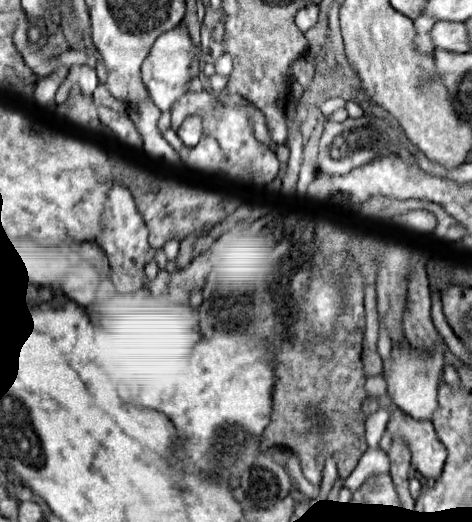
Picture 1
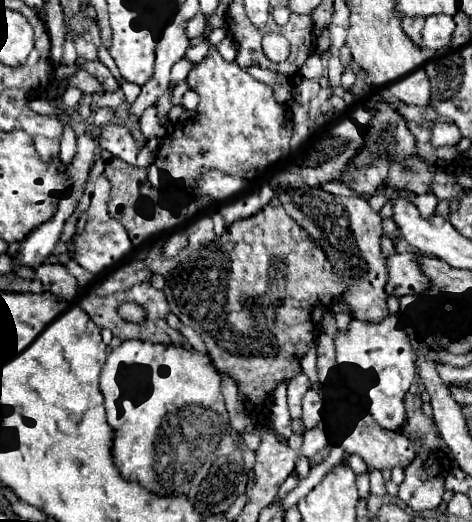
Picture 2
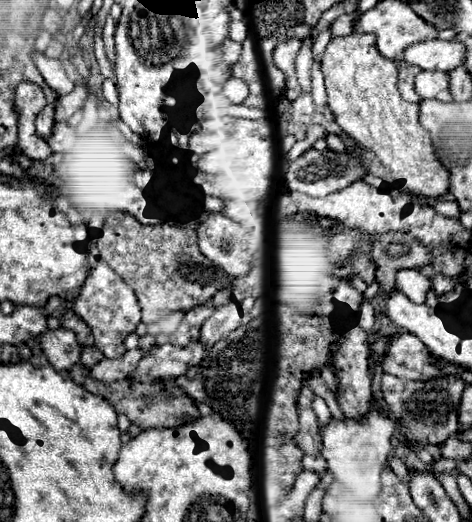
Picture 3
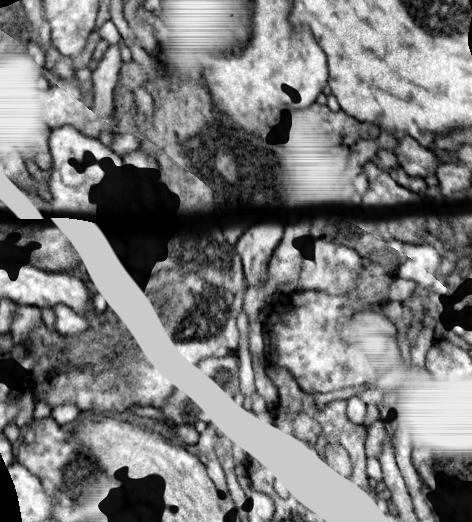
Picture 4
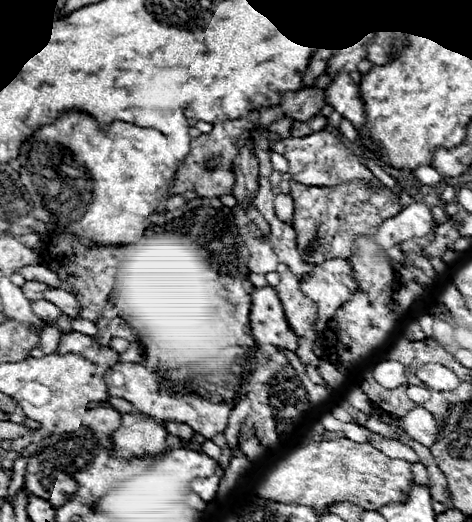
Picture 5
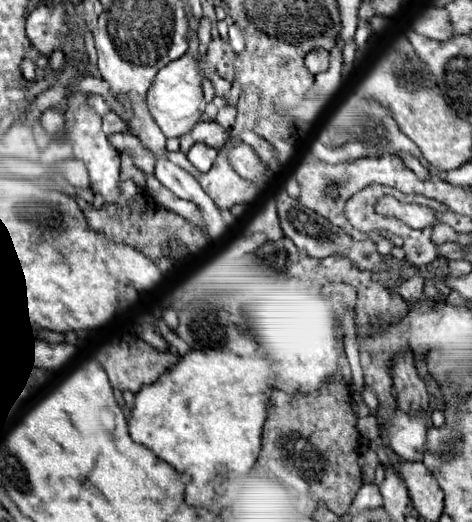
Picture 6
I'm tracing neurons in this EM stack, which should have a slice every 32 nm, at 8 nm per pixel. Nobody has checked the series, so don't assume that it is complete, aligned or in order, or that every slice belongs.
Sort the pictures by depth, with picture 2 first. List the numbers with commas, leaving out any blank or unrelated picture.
2, 5, 4, 3, 1, 6

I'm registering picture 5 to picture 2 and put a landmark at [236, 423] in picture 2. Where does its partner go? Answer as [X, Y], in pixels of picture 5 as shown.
[57, 234]

